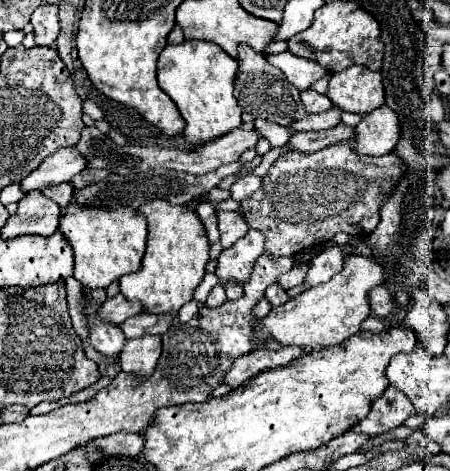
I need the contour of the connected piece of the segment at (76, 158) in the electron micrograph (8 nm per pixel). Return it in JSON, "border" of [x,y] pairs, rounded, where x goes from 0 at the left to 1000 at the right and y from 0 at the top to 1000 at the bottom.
{"border":[[[131,314],[122,327],[104,331],[82,361],[73,361],[64,374],[56,374],[56,382],[47,382],[47,403],[69,408],[109,399],[118,391],[158,386],[158,378],[189,357],[189,335],[171,318]]]}

